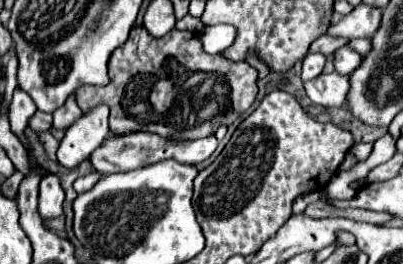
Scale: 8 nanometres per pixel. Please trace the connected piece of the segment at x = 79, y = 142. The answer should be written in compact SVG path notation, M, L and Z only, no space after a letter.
M97 106L95 110L83 114L79 122L75 122L65 132L57 150L57 162L71 170L79 166L83 160L87 160L109 134L107 116L109 116L107 106Z

